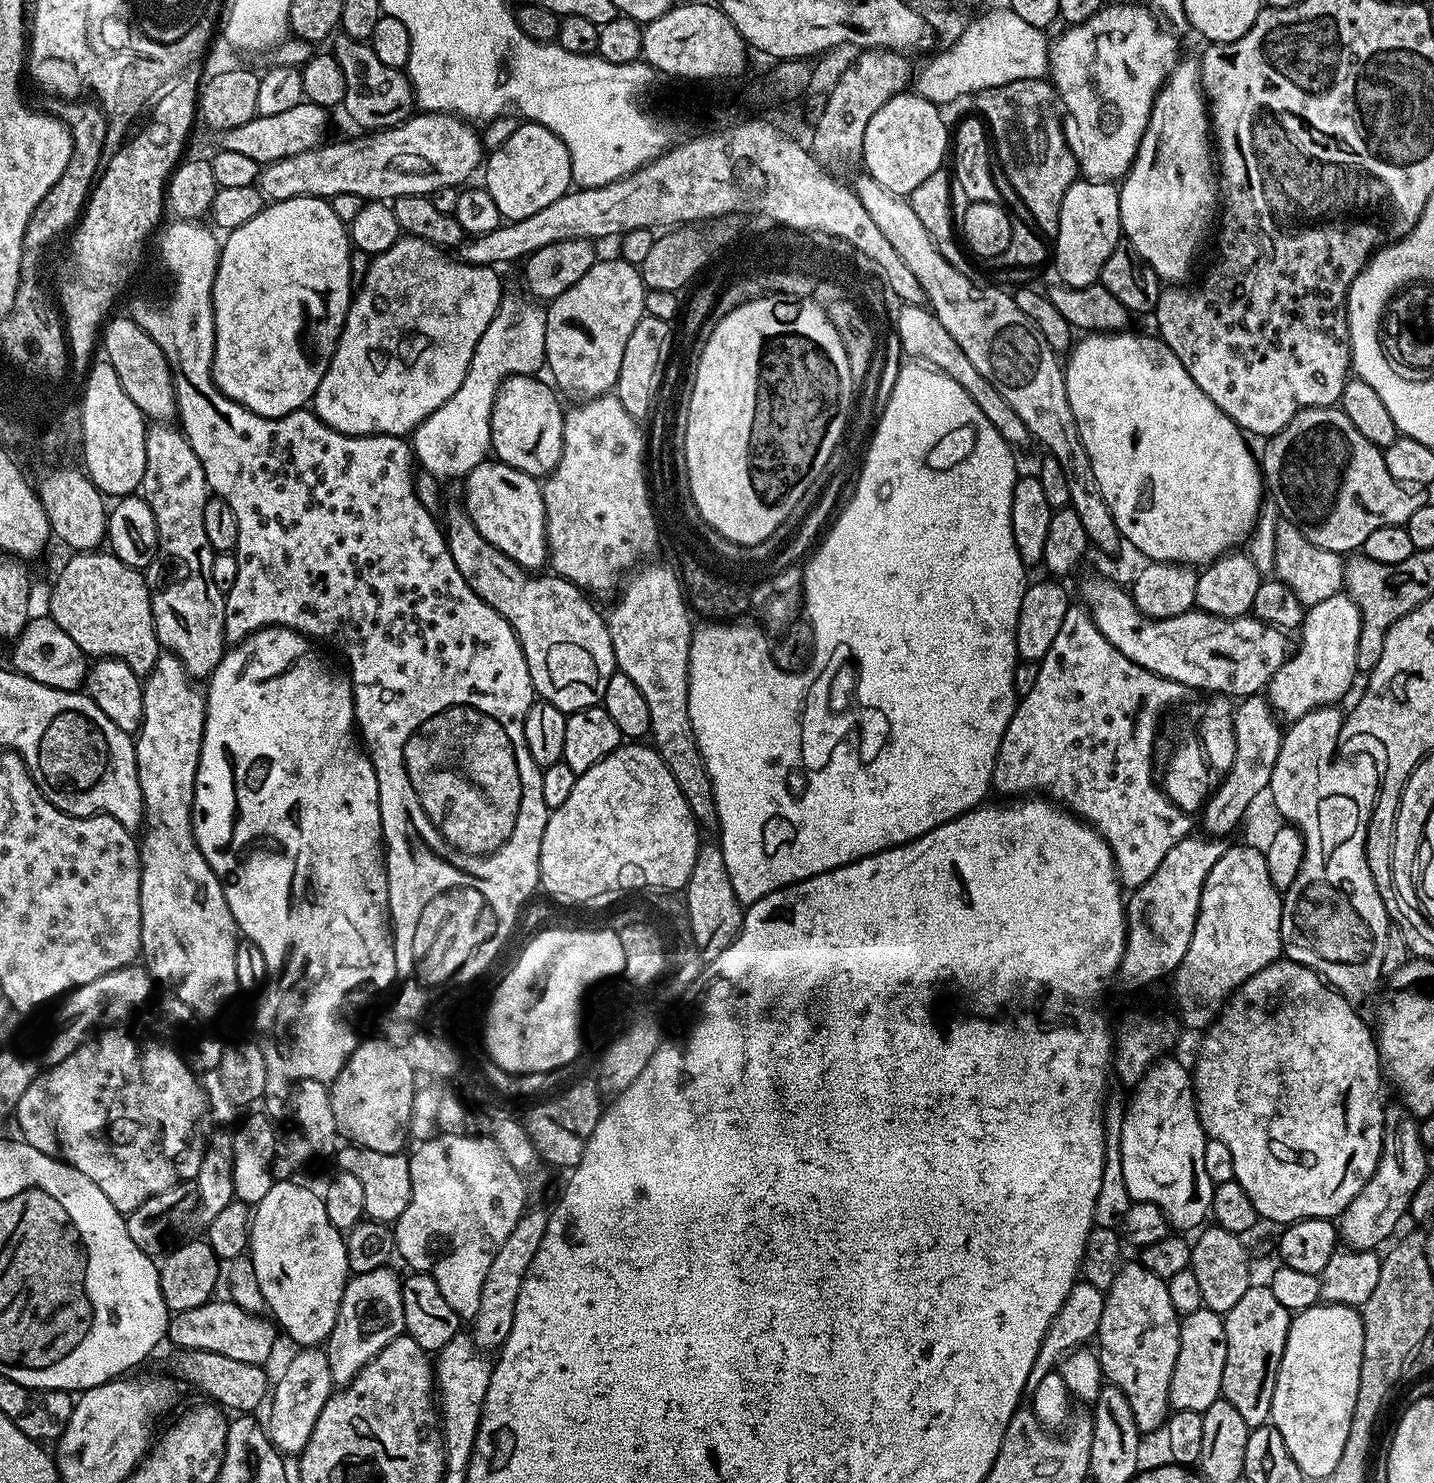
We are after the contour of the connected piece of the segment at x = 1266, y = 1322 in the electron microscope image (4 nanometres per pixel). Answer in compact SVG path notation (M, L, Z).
M1250 1286L1246 1290L1246 1294L1242 1294L1242 1298L1238 1298L1238 1302L1226 1313L1223 1313L1224 1329L1226 1330L1226 1366L1222 1370L1222 1386L1220 1391L1223 1399L1230 1402L1230 1406L1234 1406L1234 1410L1238 1410L1238 1414L1242 1414L1242 1422L1248 1424L1249 1429L1259 1428L1269 1423L1272 1415L1272 1395L1274 1394L1274 1382L1276 1381L1276 1371L1282 1362L1282 1350L1286 1350L1286 1338L1288 1331L1292 1325L1293 1313L1286 1310L1286 1306L1282 1306L1282 1302L1278 1302L1278 1298L1274 1298L1274 1294L1269 1288L1264 1286Z

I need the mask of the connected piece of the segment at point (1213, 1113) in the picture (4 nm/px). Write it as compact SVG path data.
M1281 958L1274 961L1270 966L1258 970L1258 974L1254 974L1241 988L1237 988L1227 1003L1225 1003L1216 1019L1212 1021L1207 1031L1203 1033L1203 1036L1205 1036L1204 1041L1200 1044L1200 1057L1196 1060L1196 1068L1194 1064L1196 1113L1200 1116L1200 1125L1204 1127L1205 1133L1211 1139L1213 1136L1228 1151L1228 1156L1232 1159L1231 1175L1240 1183L1242 1190L1246 1190L1246 1194L1250 1194L1250 1202L1254 1202L1254 1210L1261 1221L1273 1220L1274 1223L1280 1224L1279 1226L1287 1226L1296 1223L1297 1220L1322 1220L1325 1218L1339 1217L1340 1213L1346 1210L1346 1206L1350 1206L1350 1202L1354 1202L1354 1198L1362 1190L1362 1186L1366 1186L1370 1174L1374 1174L1374 1170L1378 1166L1378 1158L1382 1150L1382 1142L1384 1141L1384 1110L1386 1107L1386 1100L1380 1097L1380 1068L1382 1072L1382 1057L1378 1051L1378 1040L1374 1035L1373 1029L1372 1032L1368 1029L1367 1022L1356 1013L1356 1008L1351 1003L1355 1004L1345 993L1333 988L1323 976L1318 975L1312 968L1302 966L1298 962L1287 958Z

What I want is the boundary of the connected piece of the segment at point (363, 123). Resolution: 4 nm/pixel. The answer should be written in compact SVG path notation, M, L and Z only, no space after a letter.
M340 34L331 41L331 44L331 54L338 62L338 66L342 66L342 74L346 78L342 111L360 127L360 130L392 128L413 115L417 107L416 94L412 91L412 82L407 71L384 65L378 54L374 54L371 43L352 40Z

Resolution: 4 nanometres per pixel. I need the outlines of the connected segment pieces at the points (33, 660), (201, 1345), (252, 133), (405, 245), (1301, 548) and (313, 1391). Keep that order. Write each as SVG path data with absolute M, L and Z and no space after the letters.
M41 614L37 620L36 617L29 619L28 625L24 627L22 634L16 637L11 648L11 667L15 671L21 672L26 678L30 678L34 682L42 682L42 686L50 686L67 692L79 692L85 687L90 667L89 657L84 655L82 649L74 642L74 638L70 638L70 634L66 634L66 630L62 630L58 626L58 622L54 622L51 616Z
M213 1298L202 1306L194 1306L194 1310L171 1313L166 1340L177 1344L175 1347L180 1350L210 1350L214 1354L226 1354L226 1358L235 1358L237 1362L264 1366L272 1356L276 1336L278 1328L271 1319L248 1313L228 1298Z
M302 102L298 106L290 106L290 110L282 110L282 114L266 114L256 116L242 126L223 129L219 133L220 148L235 150L238 154L247 154L261 166L273 164L282 158L290 158L294 154L302 154L311 148L318 148L325 143L328 132L329 109Z
M401 235L399 240L390 246L382 254L372 257L370 270L366 270L366 282L362 282L355 289L352 304L348 307L348 313L344 319L344 325L340 331L340 337L336 343L334 354L330 358L330 366L318 382L318 390L312 395L310 401L311 411L316 413L321 422L338 430L347 436L402 436L407 437L416 431L416 427L422 423L446 398L451 398L462 386L462 378L466 378L466 370L470 370L470 362L474 358L474 350L478 346L478 338L486 334L486 326L496 317L496 311L502 299L500 292L500 276L495 267L486 264L468 264L465 260L453 258L445 249L426 242L417 236Z
M1283 518L1277 519L1273 573L1291 589L1304 607L1317 605L1323 599L1332 598L1334 594L1343 591L1344 565L1341 553L1315 546L1293 523Z
M304 1346L297 1352L300 1353L285 1366L284 1373L277 1380L275 1377L274 1387L270 1392L270 1403L267 1405L268 1441L281 1454L299 1454L304 1451L318 1414L322 1412L322 1406L334 1391L327 1351L320 1346Z

